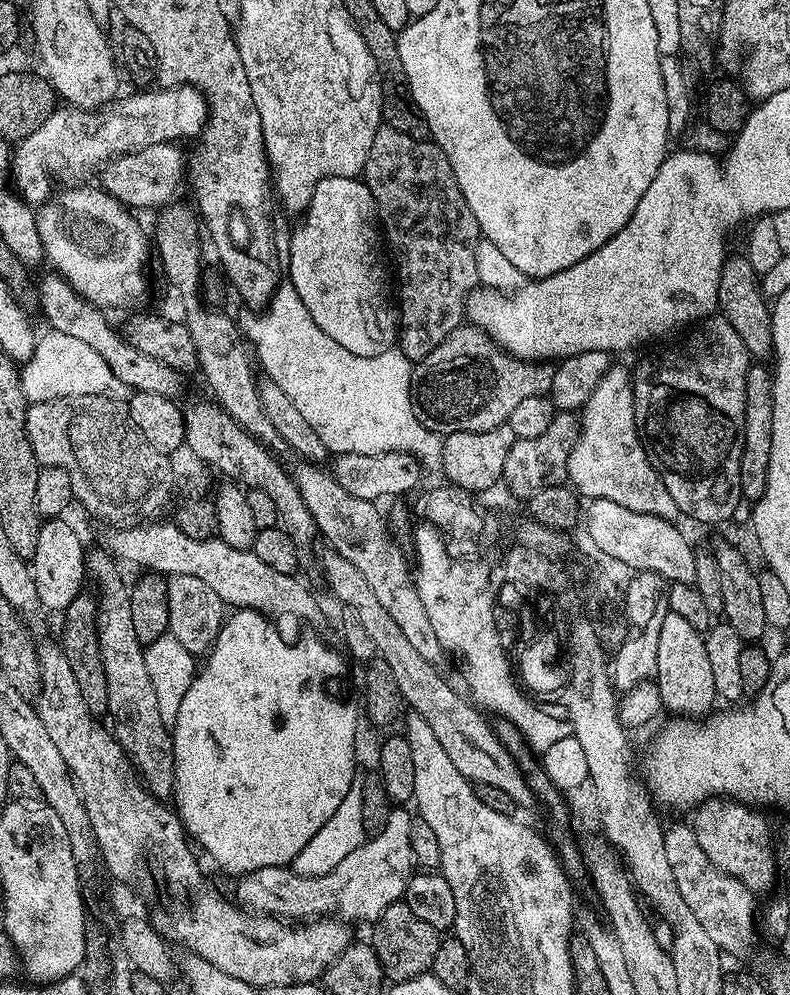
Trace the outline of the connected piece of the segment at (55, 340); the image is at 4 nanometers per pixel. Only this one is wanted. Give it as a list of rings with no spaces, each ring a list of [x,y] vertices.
[[[51,330],[37,339],[36,349],[30,359],[23,361],[20,380],[28,404],[46,402],[54,398],[94,396],[105,391],[104,384],[113,383],[114,377],[108,364],[98,353],[90,350],[70,334]]]

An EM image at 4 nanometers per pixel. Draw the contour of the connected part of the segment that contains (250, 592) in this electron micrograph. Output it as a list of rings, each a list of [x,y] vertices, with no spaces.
[[[137,522],[113,531],[116,533],[106,543],[107,551],[121,561],[129,560],[137,564],[140,570],[151,570],[165,577],[191,574],[206,582],[206,586],[210,586],[210,590],[214,590],[214,594],[218,594],[225,605],[236,610],[252,608],[267,616],[281,638],[289,642],[297,639],[296,631],[303,620],[316,620],[319,617],[319,608],[315,604],[316,594],[310,592],[297,575],[278,574],[278,570],[263,564],[251,550],[235,548],[219,538],[186,538],[175,522],[152,523],[156,522]]]

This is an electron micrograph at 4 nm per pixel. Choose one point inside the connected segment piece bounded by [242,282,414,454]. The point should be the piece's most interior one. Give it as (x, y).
(330, 387)

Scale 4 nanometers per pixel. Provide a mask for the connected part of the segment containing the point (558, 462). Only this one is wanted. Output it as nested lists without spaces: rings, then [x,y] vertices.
[[[557,412],[550,422],[550,427],[538,438],[516,439],[510,446],[510,455],[506,457],[504,467],[503,487],[508,487],[516,496],[529,498],[536,491],[546,490],[547,487],[558,487],[568,479],[568,463],[570,450],[580,437],[580,422],[576,412]]]

